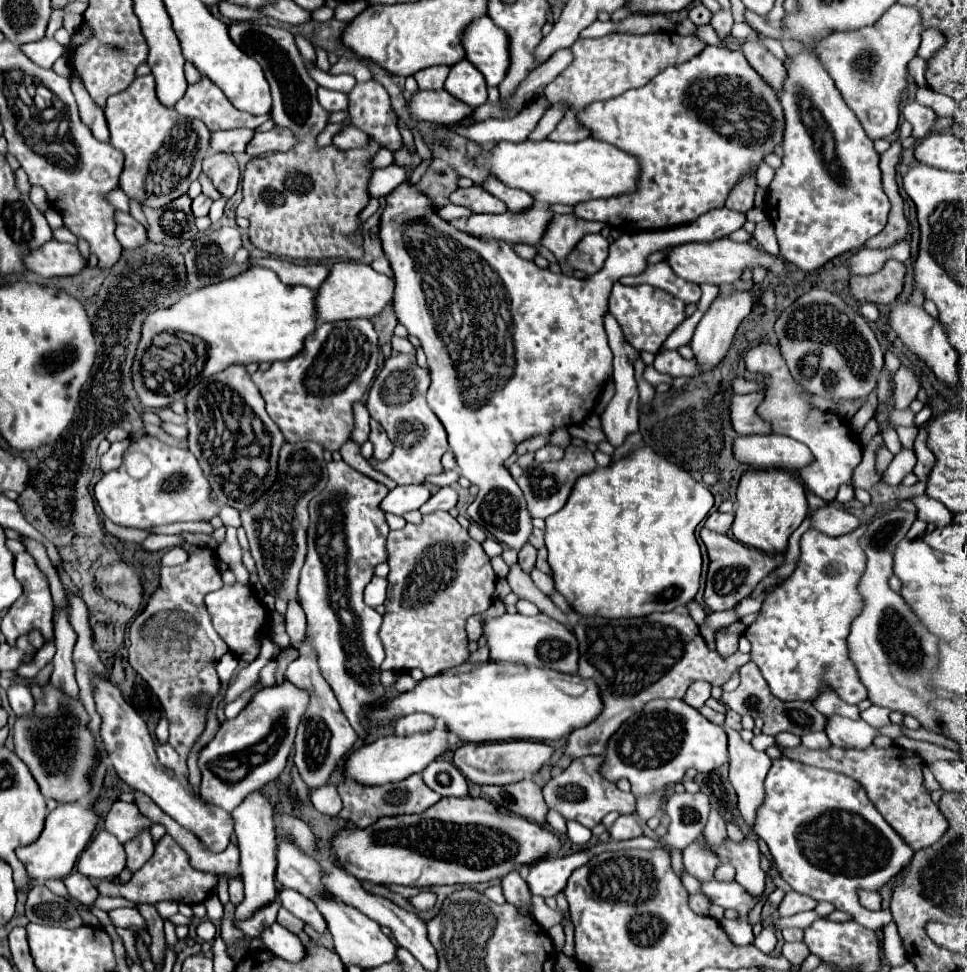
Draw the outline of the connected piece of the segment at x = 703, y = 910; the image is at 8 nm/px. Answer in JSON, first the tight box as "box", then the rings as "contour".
{"box":[688,894,711,915],"contour":[[[701,894],[690,895],[688,901],[690,909],[698,915],[708,915],[710,913],[711,902],[706,896]]]}

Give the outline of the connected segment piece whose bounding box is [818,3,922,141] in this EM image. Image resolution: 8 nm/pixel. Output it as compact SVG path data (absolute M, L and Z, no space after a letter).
M896 3L876 25L848 33L834 33L828 41L818 43L820 59L872 141L892 135L898 129L898 107L908 85L906 65L916 55L920 33L920 13Z

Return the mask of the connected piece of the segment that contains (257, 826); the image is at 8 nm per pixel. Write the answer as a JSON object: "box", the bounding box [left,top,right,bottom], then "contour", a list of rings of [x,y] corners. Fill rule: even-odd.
{"box":[232,791,276,921],"contour":[[[254,791],[246,795],[246,799],[232,811],[234,833],[240,847],[240,875],[244,881],[244,901],[236,907],[236,921],[244,921],[252,917],[258,909],[276,901],[274,887],[274,871],[276,871],[276,833],[274,833],[274,807],[264,797],[262,791]]]}

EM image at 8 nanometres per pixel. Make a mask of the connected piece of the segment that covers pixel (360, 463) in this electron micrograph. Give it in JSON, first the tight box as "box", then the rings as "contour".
{"box":[340,441,396,489],"contour":[[[354,441],[344,443],[342,449],[340,449],[340,453],[342,453],[342,459],[344,459],[352,469],[356,469],[356,471],[364,473],[366,477],[370,477],[370,479],[386,485],[388,489],[394,489],[394,487],[396,487],[396,483],[394,483],[390,477],[380,475],[380,471],[372,469],[372,465],[368,463],[368,459],[364,459],[364,457],[360,455],[360,445],[358,445],[358,443],[354,443]]]}

